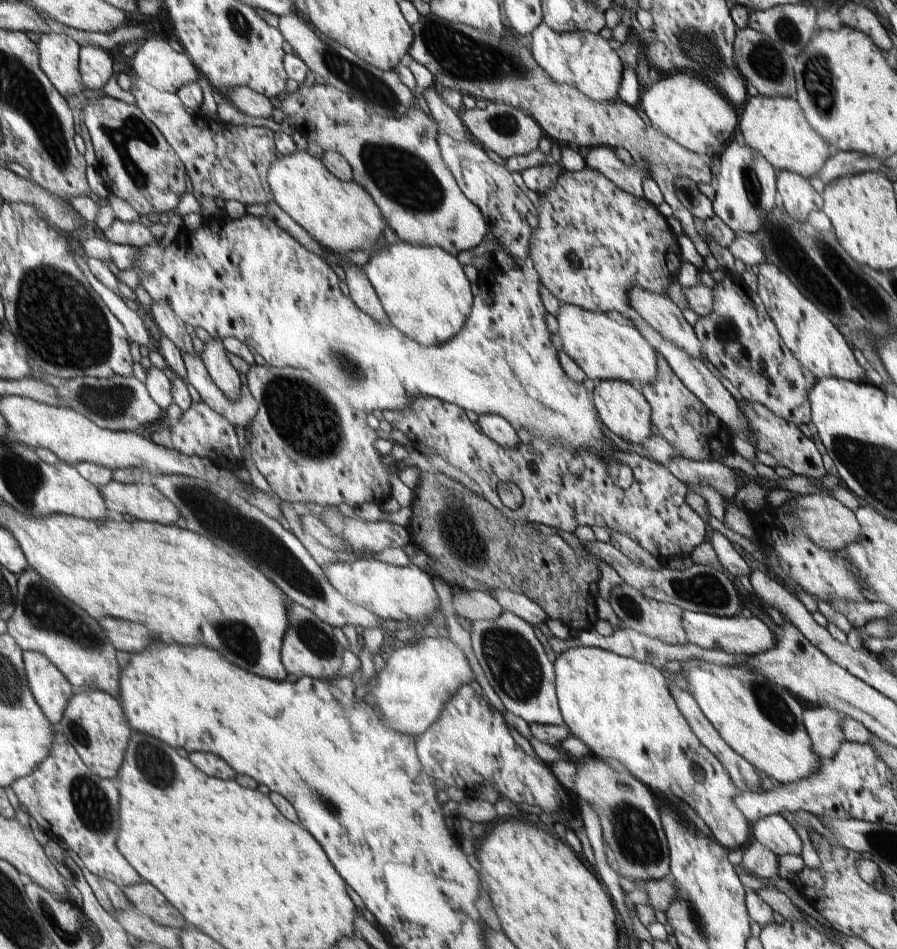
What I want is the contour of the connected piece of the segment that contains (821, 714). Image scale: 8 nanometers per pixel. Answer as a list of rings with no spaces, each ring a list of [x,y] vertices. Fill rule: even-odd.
[[[809,708],[803,710],[803,726],[807,730],[811,750],[819,762],[827,762],[835,756],[839,744],[845,740],[841,732],[843,714],[833,708]]]

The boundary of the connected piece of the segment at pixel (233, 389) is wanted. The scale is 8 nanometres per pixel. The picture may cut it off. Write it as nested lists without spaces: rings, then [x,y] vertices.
[[[209,340],[203,344],[201,354],[197,354],[209,374],[209,378],[213,380],[213,384],[229,398],[229,400],[237,400],[239,392],[241,392],[241,384],[239,384],[239,372],[231,366],[227,352],[223,348],[221,340]]]

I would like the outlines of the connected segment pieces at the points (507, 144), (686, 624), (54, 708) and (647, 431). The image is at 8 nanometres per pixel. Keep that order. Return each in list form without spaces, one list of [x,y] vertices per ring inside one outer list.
[[[487,102],[487,108],[483,108],[483,110],[479,110],[479,108],[463,110],[463,112],[459,110],[459,118],[465,124],[465,128],[475,144],[479,144],[483,150],[487,148],[487,150],[495,152],[503,160],[537,150],[537,142],[539,142],[539,138],[543,138],[541,126],[529,114],[525,114],[513,106],[507,106],[507,104]]]
[[[695,610],[691,612],[681,612],[681,628],[685,632],[687,642],[697,644],[701,648],[709,650],[725,650],[725,652],[735,652],[735,654],[747,654],[749,658],[767,650],[773,650],[773,636],[769,634],[769,626],[763,624],[759,618],[743,618],[741,614],[735,618],[721,618],[721,616],[711,616],[711,614],[697,614]]]
[[[23,652],[23,666],[27,686],[39,710],[47,716],[51,726],[57,726],[67,708],[67,700],[73,696],[71,684],[59,668],[39,652]]]
[[[601,380],[601,382],[595,382],[591,394],[593,394],[591,400],[593,400],[593,406],[597,410],[597,418],[615,436],[623,438],[625,442],[643,444],[653,434],[653,426],[649,422],[651,408],[635,384],[627,384],[623,380]]]

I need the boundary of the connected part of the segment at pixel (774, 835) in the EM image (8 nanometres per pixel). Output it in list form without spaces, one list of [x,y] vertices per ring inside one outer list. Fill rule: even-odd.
[[[771,814],[771,816],[759,818],[749,828],[751,828],[751,840],[761,842],[777,856],[787,856],[787,854],[799,856],[801,842],[799,842],[795,830],[787,824],[787,820],[781,814]]]

